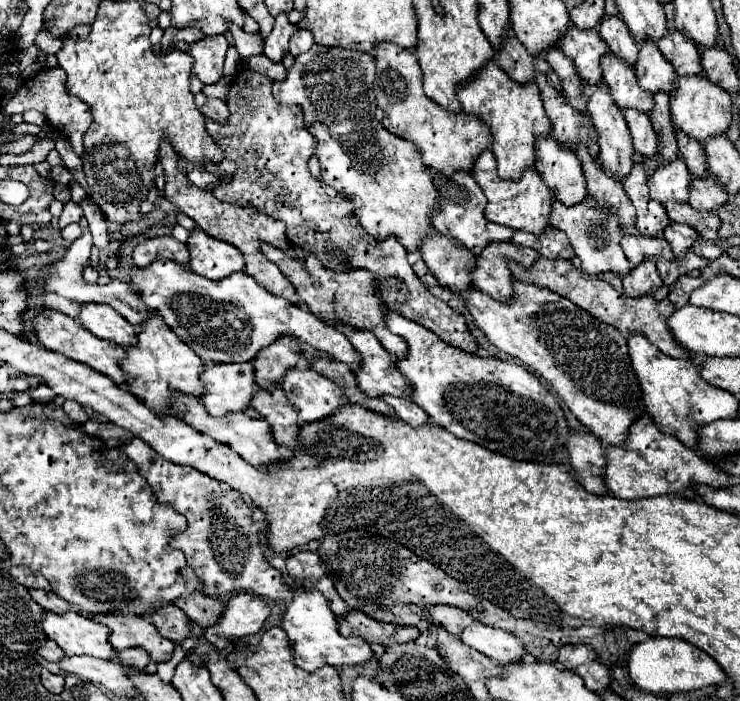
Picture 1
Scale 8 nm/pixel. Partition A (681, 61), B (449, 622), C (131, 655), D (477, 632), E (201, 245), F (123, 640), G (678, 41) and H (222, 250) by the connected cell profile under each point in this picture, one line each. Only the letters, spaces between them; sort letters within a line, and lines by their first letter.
A G
B
C
D
E H
F

